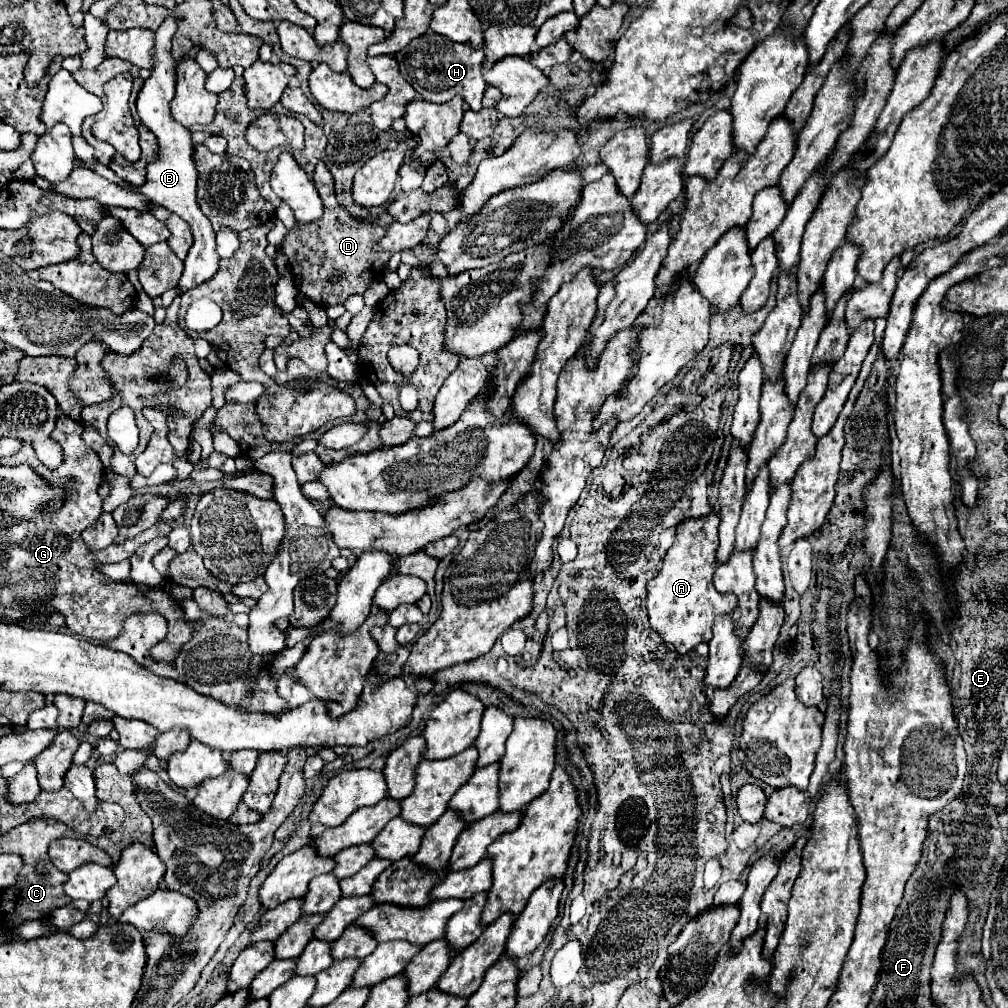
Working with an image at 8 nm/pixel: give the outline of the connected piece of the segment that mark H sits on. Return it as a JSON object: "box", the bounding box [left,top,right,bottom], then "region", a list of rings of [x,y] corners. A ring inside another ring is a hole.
{"box":[394,30,488,112],"region":[[[428,30],[422,38],[416,38],[406,48],[402,48],[394,58],[400,64],[400,72],[416,88],[422,100],[450,102],[454,96],[462,96],[470,106],[470,110],[480,112],[482,96],[488,86],[482,78],[482,62],[484,62],[482,54],[484,52],[474,50],[472,44],[458,44]],[[430,54],[436,54],[436,60],[430,60]]]}

